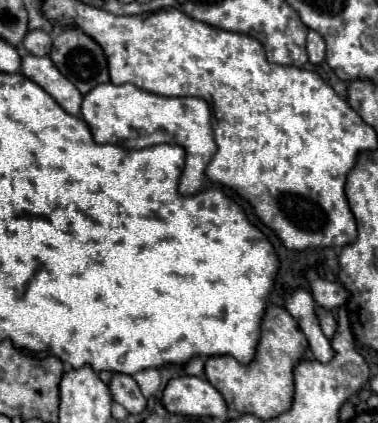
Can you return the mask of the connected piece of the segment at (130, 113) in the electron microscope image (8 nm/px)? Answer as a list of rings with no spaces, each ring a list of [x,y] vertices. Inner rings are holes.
[[[112,82],[96,86],[94,90],[90,90],[84,96],[82,102],[82,118],[90,124],[94,140],[98,144],[116,144],[128,150],[142,150],[148,146],[156,146],[156,144],[178,144],[184,146],[186,150],[186,166],[180,178],[180,192],[182,194],[196,194],[202,184],[204,184],[204,170],[208,166],[208,162],[212,160],[214,152],[216,152],[216,142],[214,142],[214,132],[212,132],[212,114],[210,114],[210,106],[206,100],[202,98],[194,98],[194,96],[186,96],[186,98],[166,98],[166,96],[158,96],[146,90],[136,88],[134,84],[122,84],[116,86]]]

